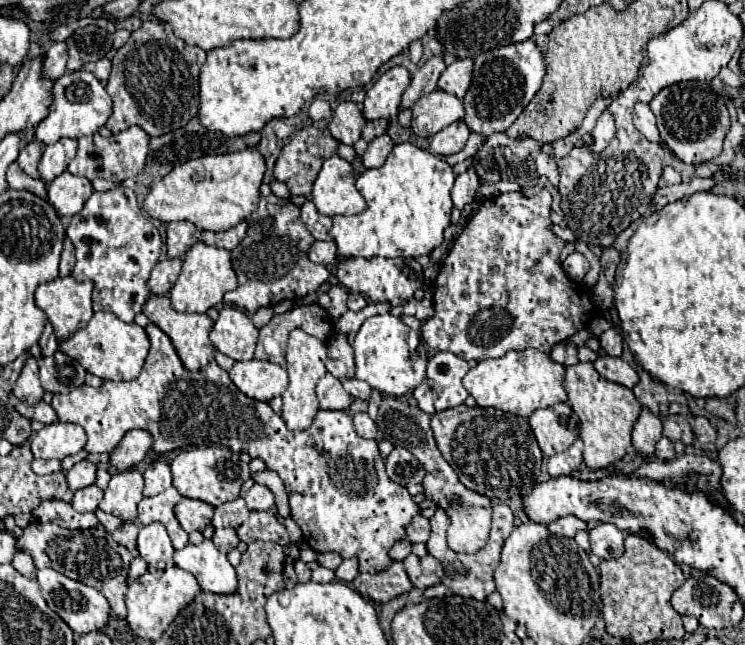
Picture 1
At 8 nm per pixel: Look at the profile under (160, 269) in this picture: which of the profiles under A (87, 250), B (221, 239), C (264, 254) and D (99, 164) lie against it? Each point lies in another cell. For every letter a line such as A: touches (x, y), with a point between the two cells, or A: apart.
A: touches (148, 278)
B: apart
C: apart
D: apart

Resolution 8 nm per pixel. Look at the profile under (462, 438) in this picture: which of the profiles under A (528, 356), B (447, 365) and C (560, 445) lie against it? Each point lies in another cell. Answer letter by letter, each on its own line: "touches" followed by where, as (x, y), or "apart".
A: touches (502, 410)
B: touches (447, 408)
C: touches (535, 437)

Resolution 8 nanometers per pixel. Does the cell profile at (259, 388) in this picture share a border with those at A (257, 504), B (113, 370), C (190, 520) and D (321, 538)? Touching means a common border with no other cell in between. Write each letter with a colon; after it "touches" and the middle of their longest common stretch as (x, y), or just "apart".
A: apart
B: apart
C: apart
D: touches (243, 392)

